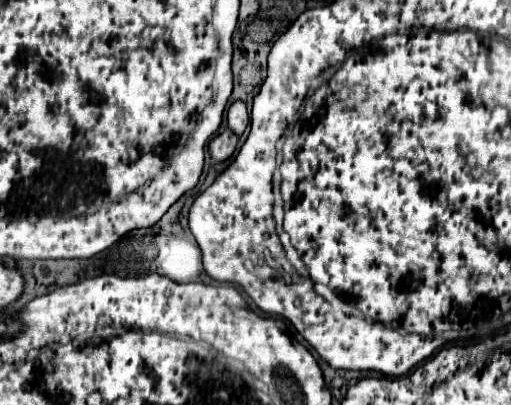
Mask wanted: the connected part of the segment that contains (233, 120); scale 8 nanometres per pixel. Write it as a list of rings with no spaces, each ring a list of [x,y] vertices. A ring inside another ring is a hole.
[[[234,101],[228,109],[228,127],[236,133],[236,135],[242,135],[246,125],[248,125],[248,109],[246,109],[246,103],[244,101]]]

